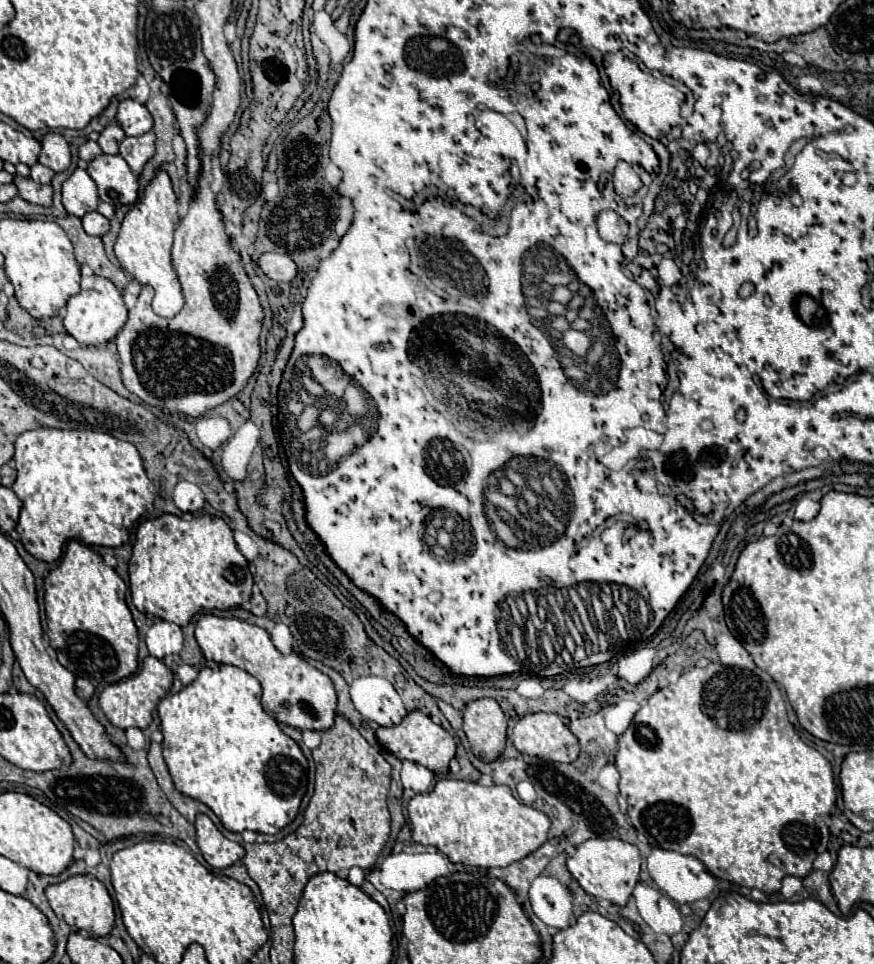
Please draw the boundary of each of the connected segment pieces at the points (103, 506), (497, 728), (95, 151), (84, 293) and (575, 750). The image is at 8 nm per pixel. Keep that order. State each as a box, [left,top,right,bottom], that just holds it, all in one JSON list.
[[12,428,156,562],[464,698,508,762],[78,140,102,162],[64,276,128,344],[512,714,580,762]]

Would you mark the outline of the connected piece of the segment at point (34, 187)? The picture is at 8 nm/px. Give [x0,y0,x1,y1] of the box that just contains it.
[14,174,54,208]

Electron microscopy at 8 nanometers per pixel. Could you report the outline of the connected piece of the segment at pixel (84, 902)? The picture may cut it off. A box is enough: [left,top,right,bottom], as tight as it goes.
[46,876,114,936]

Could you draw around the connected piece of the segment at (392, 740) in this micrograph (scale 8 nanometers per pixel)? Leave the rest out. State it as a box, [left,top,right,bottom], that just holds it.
[376,710,456,774]

